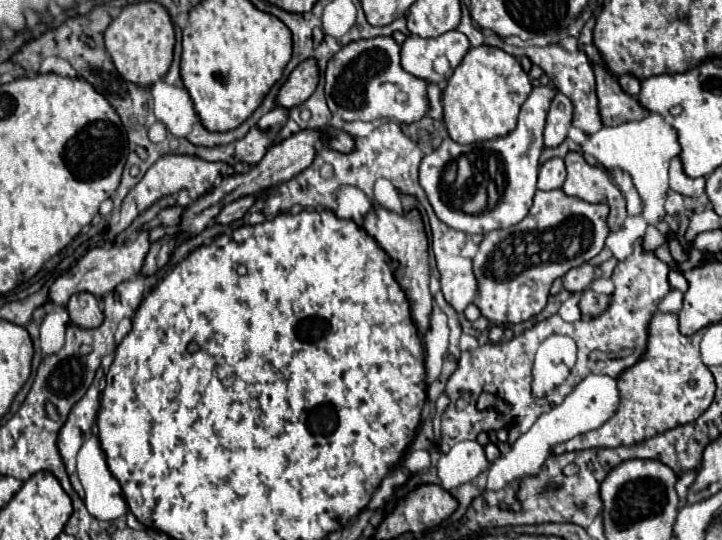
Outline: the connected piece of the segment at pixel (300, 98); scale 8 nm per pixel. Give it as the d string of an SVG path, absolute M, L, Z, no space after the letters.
M308 58L300 62L294 72L288 76L286 84L278 92L278 104L282 108L294 108L300 106L316 88L320 78L320 70L314 58Z

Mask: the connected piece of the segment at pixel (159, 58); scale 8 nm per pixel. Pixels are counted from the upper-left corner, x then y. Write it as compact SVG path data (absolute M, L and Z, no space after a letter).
M138 2L122 8L120 16L110 22L104 34L104 42L118 72L126 80L142 86L152 86L156 80L166 76L172 64L176 34L172 18L160 2Z

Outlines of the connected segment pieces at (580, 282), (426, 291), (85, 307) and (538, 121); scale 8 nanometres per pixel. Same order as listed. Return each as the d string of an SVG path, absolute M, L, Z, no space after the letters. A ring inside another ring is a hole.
M582 264L578 268L572 268L566 276L564 276L564 288L568 292L584 292L592 280L594 280L594 266L592 264Z
M374 204L372 210L364 216L362 228L380 244L380 248L396 262L400 262L396 270L396 280L400 282L402 290L410 300L412 318L418 326L418 332L424 334L430 328L430 308L432 308L432 294L430 294L430 256L428 256L428 236L424 230L424 220L420 210L412 208L404 214L396 214L380 204Z
M88 292L74 294L68 302L70 320L80 328L98 328L102 324L104 314L100 308L100 300Z
M554 86L534 88L520 108L516 128L506 136L498 136L480 144L458 144L452 138L444 138L438 148L424 156L420 164L420 184L442 222L472 236L498 228L510 228L528 214L536 192L538 158L544 148L544 120L556 92L558 90ZM470 152L476 154L476 164L470 164L474 172L470 172L470 178L458 184L458 160Z

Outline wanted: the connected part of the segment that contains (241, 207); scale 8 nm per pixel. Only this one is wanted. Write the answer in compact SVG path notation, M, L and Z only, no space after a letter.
M242 196L242 198L238 198L234 204L228 204L226 208L222 208L222 212L214 218L216 220L216 224L230 224L230 222L234 222L234 220L240 220L246 212L248 212L248 208L254 204L254 196Z

